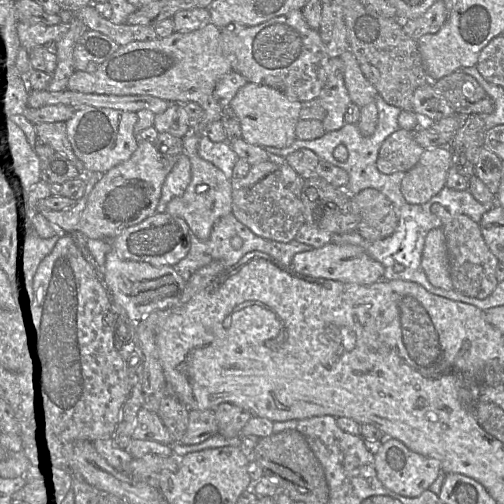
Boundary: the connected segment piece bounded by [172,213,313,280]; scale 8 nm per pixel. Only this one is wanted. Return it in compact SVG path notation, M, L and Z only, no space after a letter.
M232 213L221 217L214 224L209 239L200 240L192 232L190 239L191 246L188 254L176 265L172 266L185 280L188 280L194 272L214 260L223 262L227 269L234 266L247 253L260 251L271 256L280 265L291 267L292 260L297 253L313 249L312 246L298 242L296 239L288 243L282 243L257 236L246 225L236 219Z

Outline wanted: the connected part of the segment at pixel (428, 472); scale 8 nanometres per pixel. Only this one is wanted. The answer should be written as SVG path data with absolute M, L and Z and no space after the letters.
M385 438L380 449L374 454L377 478L383 486L392 492L407 498L416 498L437 479L441 473L441 463L410 450L395 438Z

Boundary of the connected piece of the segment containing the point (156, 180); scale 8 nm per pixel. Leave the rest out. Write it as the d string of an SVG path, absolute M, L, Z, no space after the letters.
M142 141L125 162L104 173L88 195L77 232L87 239L115 239L126 229L157 213L162 186L177 157L162 154L151 142Z

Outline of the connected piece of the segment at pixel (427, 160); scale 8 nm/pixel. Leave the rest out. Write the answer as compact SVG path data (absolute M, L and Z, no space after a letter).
M448 147L425 149L417 164L405 173L401 182L401 193L410 204L424 204L438 194L444 186L448 170L452 167L452 153Z

